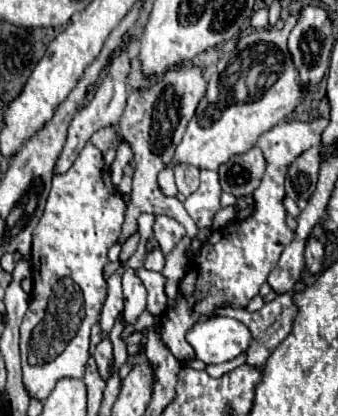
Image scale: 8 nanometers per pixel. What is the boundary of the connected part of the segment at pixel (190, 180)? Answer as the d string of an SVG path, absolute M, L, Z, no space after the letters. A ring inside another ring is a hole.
M189 164L175 166L175 182L183 196L193 194L199 188L199 168L189 166Z

